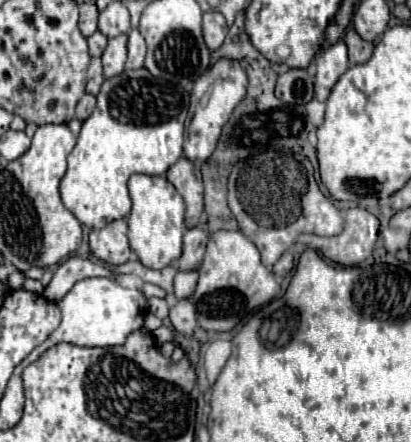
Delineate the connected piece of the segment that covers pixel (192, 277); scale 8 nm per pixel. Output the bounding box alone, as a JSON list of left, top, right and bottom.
[175,270,197,298]

